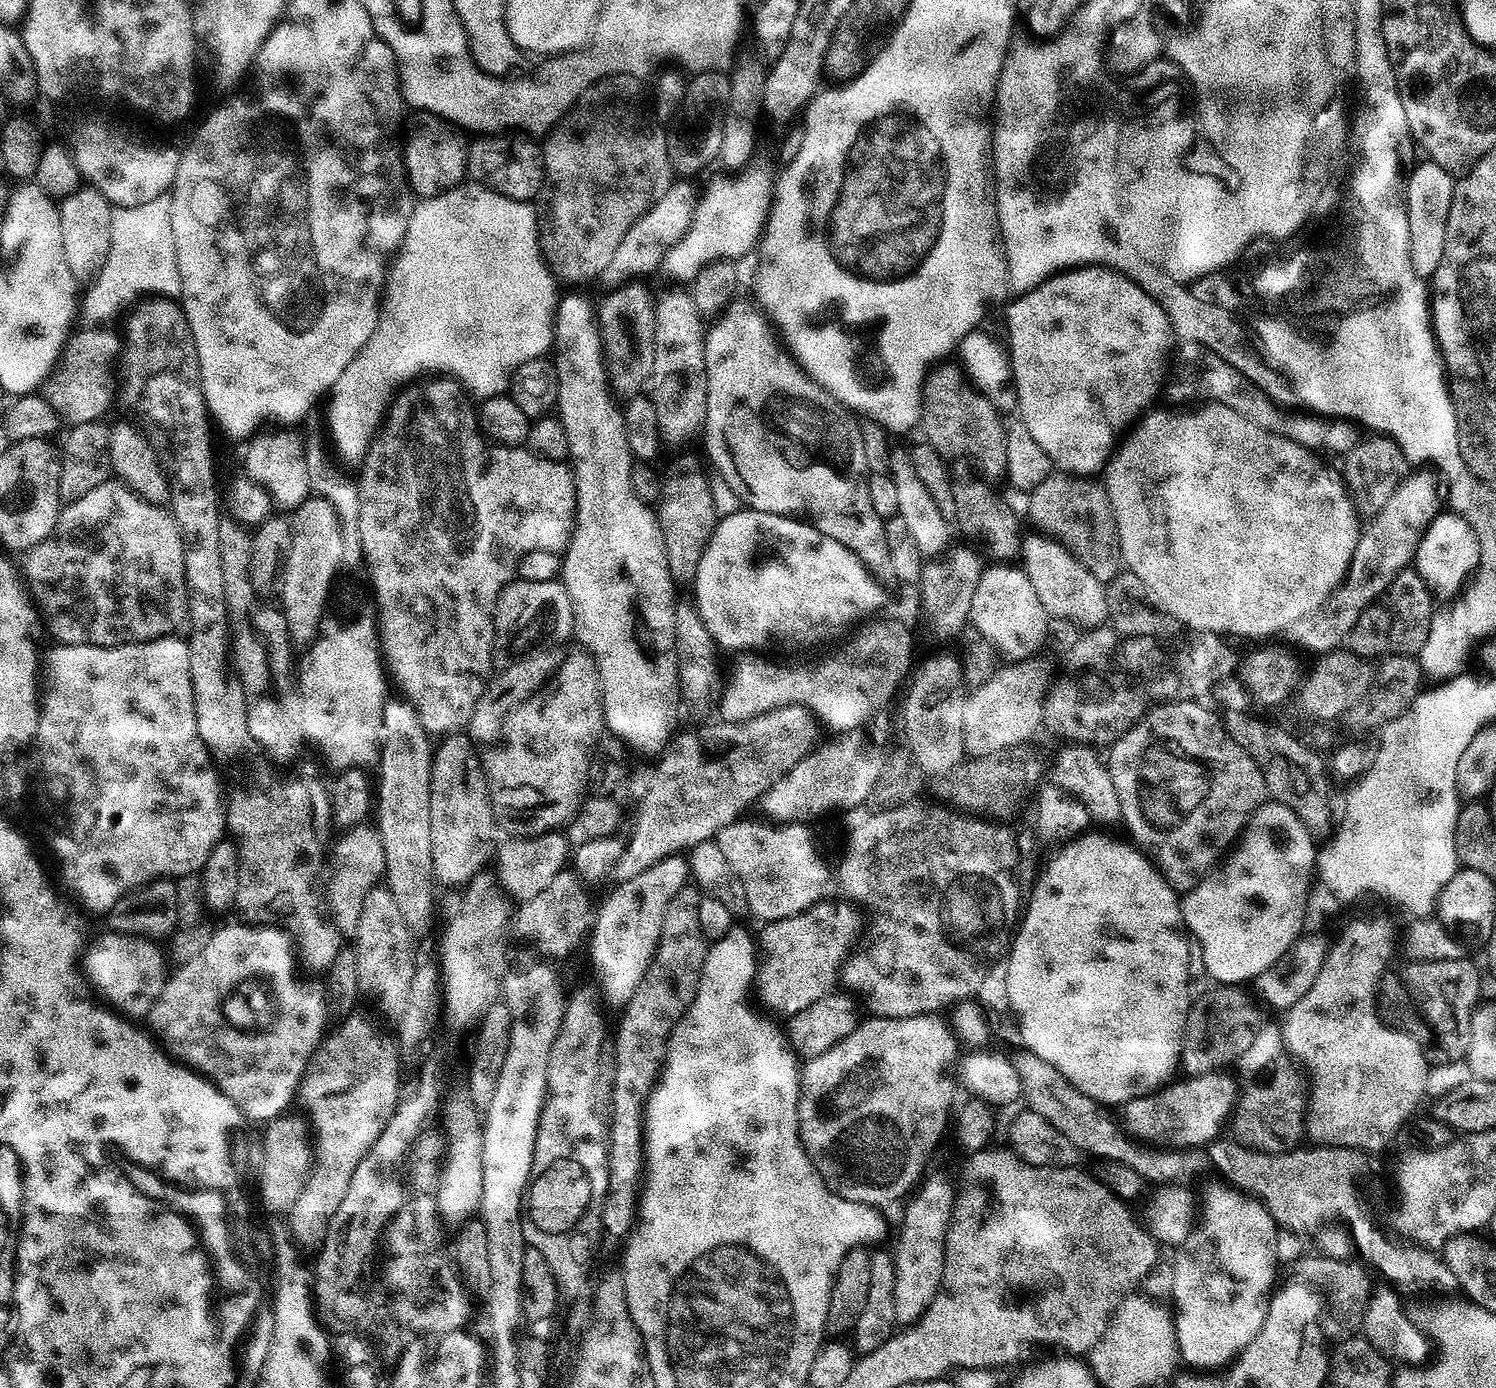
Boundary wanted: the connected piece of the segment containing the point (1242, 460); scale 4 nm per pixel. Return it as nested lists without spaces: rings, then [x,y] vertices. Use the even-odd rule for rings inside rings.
[[[1208,405],[1208,412],[1200,408],[1199,415],[1193,410],[1187,411],[1186,414],[1154,412],[1151,416],[1148,415],[1139,419],[1140,425],[1121,442],[1120,449],[1118,444],[1102,468],[1102,485],[1116,523],[1116,542],[1120,559],[1123,567],[1127,571],[1129,568],[1136,575],[1137,582],[1148,591],[1148,603],[1158,611],[1170,614],[1170,618],[1174,618],[1185,629],[1192,628],[1188,630],[1193,633],[1212,632],[1215,636],[1228,638],[1272,636],[1279,628],[1286,628],[1296,622],[1296,607],[1302,608],[1300,610],[1306,614],[1318,611],[1328,601],[1328,595],[1344,581],[1362,527],[1343,479],[1337,473],[1335,476],[1330,469],[1324,468],[1323,462],[1315,456],[1317,453],[1311,447],[1299,445],[1286,436],[1279,436],[1278,433],[1267,432],[1262,426],[1233,415],[1224,405],[1221,408],[1211,408]],[[1160,492],[1172,492],[1172,508]]]

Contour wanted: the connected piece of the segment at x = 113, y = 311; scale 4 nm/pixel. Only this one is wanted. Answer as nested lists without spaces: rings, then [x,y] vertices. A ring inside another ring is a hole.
[[[166,195],[154,198],[154,202],[142,202],[142,206],[113,207],[107,256],[91,281],[90,292],[80,300],[80,320],[85,327],[111,323],[110,320],[126,309],[129,311],[143,298],[179,297],[181,275],[178,274],[177,252],[170,225],[171,205],[171,195]]]

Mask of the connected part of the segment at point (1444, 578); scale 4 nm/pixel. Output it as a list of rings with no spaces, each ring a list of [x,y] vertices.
[[[1451,510],[1437,512],[1418,542],[1414,561],[1417,574],[1424,579],[1433,597],[1455,597],[1465,587],[1470,574],[1475,573],[1479,564],[1480,547],[1474,531],[1470,530],[1470,522]]]

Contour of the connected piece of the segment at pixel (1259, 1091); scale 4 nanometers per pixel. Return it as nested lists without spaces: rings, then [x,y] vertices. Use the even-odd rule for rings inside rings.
[[[1288,1068],[1285,1072],[1276,1072],[1273,1071],[1271,1075],[1267,1077],[1269,1078],[1265,1084],[1256,1084],[1260,1082],[1248,1082],[1248,1085],[1243,1085],[1242,1091],[1239,1093],[1238,1099],[1236,1101],[1236,1107],[1230,1117],[1230,1132],[1232,1128],[1231,1135],[1234,1137],[1237,1144],[1244,1144],[1247,1148],[1253,1148],[1255,1152],[1287,1152],[1289,1149],[1293,1147],[1294,1141],[1292,1139],[1296,1136],[1296,1123],[1301,1123],[1302,1120],[1302,1105],[1305,1103],[1306,1097],[1309,1095],[1310,1092],[1310,1084],[1309,1081],[1306,1079],[1305,1073],[1303,1071],[1295,1072],[1294,1069]]]

